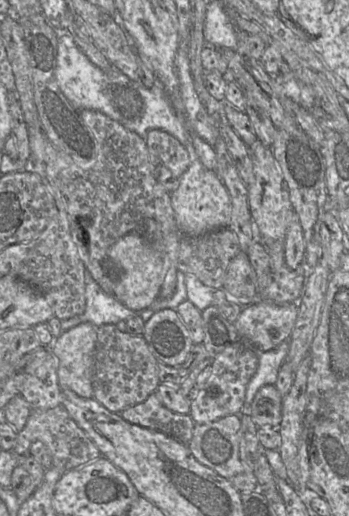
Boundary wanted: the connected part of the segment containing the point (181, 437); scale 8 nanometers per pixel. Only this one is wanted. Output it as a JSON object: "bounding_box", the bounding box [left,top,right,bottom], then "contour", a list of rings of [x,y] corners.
{"bounding_box":[119,393,196,445],"contour":[[[155,393],[149,395],[144,402],[119,414],[131,424],[164,433],[186,445],[191,440],[196,425],[189,414],[173,413],[164,407]]]}

